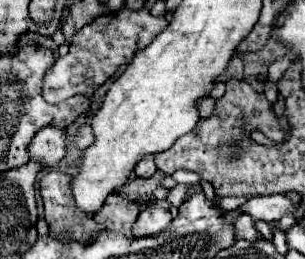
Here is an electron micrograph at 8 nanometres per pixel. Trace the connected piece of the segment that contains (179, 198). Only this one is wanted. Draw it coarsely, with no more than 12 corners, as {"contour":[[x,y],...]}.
{"contour":[[177,184],[167,194],[173,206],[183,204],[189,198],[189,188]]}

